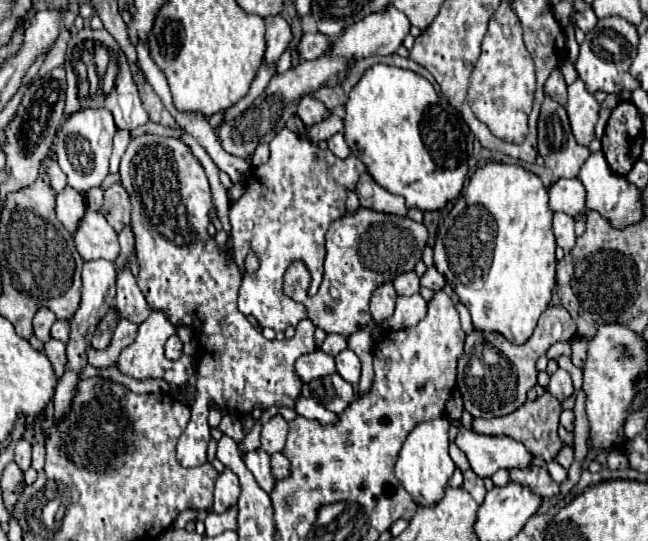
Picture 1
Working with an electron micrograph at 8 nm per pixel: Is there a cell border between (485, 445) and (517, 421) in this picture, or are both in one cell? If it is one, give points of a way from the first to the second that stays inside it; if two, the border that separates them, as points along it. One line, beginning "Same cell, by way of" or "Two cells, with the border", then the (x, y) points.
Two cells, with the border (472, 430), (478, 434), (488, 436), (509, 436), (525, 444), (526, 448), (535, 457)

